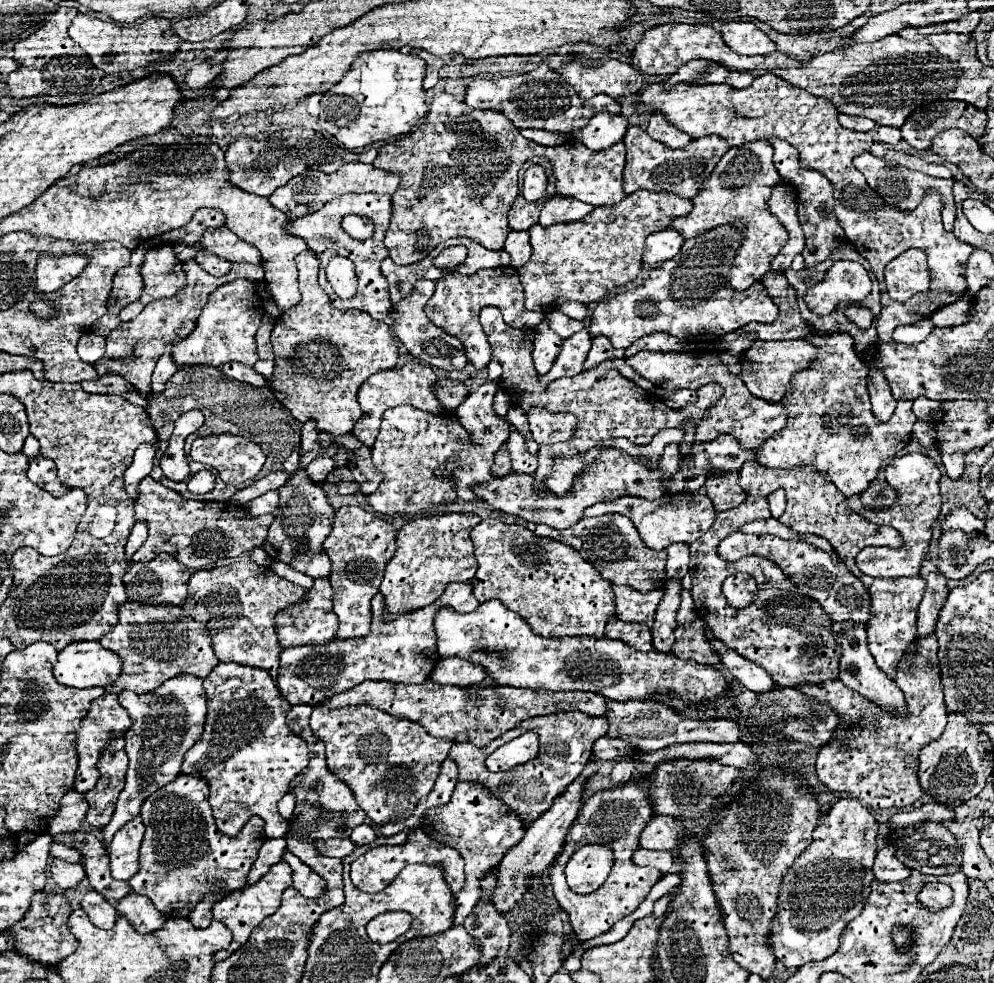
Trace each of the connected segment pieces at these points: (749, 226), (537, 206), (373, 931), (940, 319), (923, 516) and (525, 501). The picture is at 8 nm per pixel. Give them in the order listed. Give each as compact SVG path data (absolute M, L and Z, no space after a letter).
M757 140L731 148L719 160L713 174L705 180L705 186L699 192L699 196L693 198L693 210L683 218L675 218L669 224L669 228L677 230L685 240L701 236L707 230L717 228L721 224L733 224L741 228L745 233L742 240L743 247L740 247L735 254L733 268L727 274L727 284L733 290L747 290L771 270L771 260L781 252L781 248L789 240L787 230L781 226L781 222L777 222L777 218L767 208L771 190L777 184L779 184L779 174L773 166L771 142Z
M519 194L515 204L509 210L509 228L511 230L529 230L533 224L537 224L539 212L541 212L541 201L525 202L525 198Z
M387 912L373 918L366 926L367 935L377 944L387 944L405 934L411 926L411 916L407 912Z
M963 296L963 298L959 298L957 302L953 302L953 304L949 304L949 306L943 306L941 310L937 310L937 312L931 316L931 320L933 320L933 324L939 326L939 328L957 326L957 324L969 320L971 306L973 306L971 298Z
M909 452L901 458L893 458L889 466L885 468L885 480L893 486L897 492L897 502L889 508L865 508L861 504L861 496L853 494L847 498L847 506L861 516L865 516L869 522L875 524L887 524L895 528L901 538L903 546L895 550L895 556L881 556L881 562L877 564L879 574L887 574L889 578L899 578L899 576L917 576L921 570L921 562L927 554L929 540L931 540L931 528L941 512L941 494L939 494L939 478L941 470L935 464L933 458L929 458L923 452Z
M667 444L663 450L663 458L657 462L655 468L635 460L633 456L625 452L609 448L609 450L603 450L599 458L591 466L587 466L579 476L575 476L575 482L565 496L551 494L551 490L545 490L545 494L533 494L533 476L517 474L513 470L505 478L491 478L487 484L475 484L473 492L499 512L519 516L533 524L547 524L551 528L563 530L577 524L583 518L583 512L589 506L595 506L599 502L609 502L623 496L637 496L645 500L661 498L663 494L667 494L663 490L663 482L673 478L677 470L681 470L679 444Z

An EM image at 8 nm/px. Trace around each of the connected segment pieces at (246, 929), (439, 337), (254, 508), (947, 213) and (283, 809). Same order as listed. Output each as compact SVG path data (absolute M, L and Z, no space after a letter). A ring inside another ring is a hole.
M279 862L255 886L245 886L243 890L231 892L223 900L219 900L217 906L213 906L213 918L219 920L219 922L223 922L233 932L233 942L231 942L229 950L217 952L215 954L215 962L225 960L231 952L235 952L239 946L243 946L247 942L247 938L253 932L253 928L257 928L263 918L271 916L281 906L281 894L289 886L291 886L291 868L289 868L287 862Z
M421 280L421 282L417 282L417 286L413 288L413 294L409 294L409 298L403 298L401 302L393 304L391 314L389 314L391 320L393 320L393 332L405 344L409 354L413 358L421 360L423 364L429 364L433 368L441 368L445 372L463 370L465 364L467 364L463 344L457 338L453 338L451 334L447 334L445 330L437 328L423 312L425 302L431 298L433 292L435 292L435 282L433 280Z
M267 492L267 494L251 500L251 502L247 504L247 510L249 510L249 514L253 514L253 516L261 516L261 514L267 514L267 512L275 512L277 500L279 500L279 494L277 494L277 492Z
M861 154L855 158L855 168L865 176L867 184L873 188L873 192L877 192L883 202L887 206L893 206L893 208L899 208L899 210L913 210L925 196L925 188L937 188L943 196L943 226L945 230L953 232L953 222L955 222L955 202L953 202L953 194L951 194L951 188L955 184L953 178L949 180L943 180L943 178L933 178L933 176L927 176L927 174L921 174L921 172L913 172L913 170L907 170L903 166L897 166L897 164L891 164L883 158L877 158L873 154Z
M287 792L281 802L279 802L279 814L287 820L287 816L293 814L293 806L295 806L295 794L293 792Z

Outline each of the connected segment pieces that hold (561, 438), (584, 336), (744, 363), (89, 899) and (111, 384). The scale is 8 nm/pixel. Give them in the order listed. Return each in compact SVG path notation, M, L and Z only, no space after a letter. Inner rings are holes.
M533 408L527 412L533 440L537 444L555 444L565 442L573 436L577 418L569 412L547 412L541 408Z
M581 330L581 332L573 334L571 338L567 338L563 342L563 348L561 348L553 368L545 376L541 376L541 384L547 386L549 382L553 382L557 378L579 374L583 368L583 362L587 358L589 348L591 348L591 338L589 338L587 330Z
M789 340L789 342L755 342L741 358L741 380L749 388L749 392L767 402L779 402L789 388L789 380L795 372L803 370L811 364L811 358L817 354L817 348L805 340Z
M89 890L89 892L83 896L81 906L83 906L83 910L87 912L87 916L91 918L91 922L93 922L97 928L103 928L103 930L113 928L113 924L115 924L117 918L119 918L115 906L109 904L109 902L107 902L99 892L95 892L95 890Z
M105 374L97 382L83 382L81 386L85 392L91 392L91 394L117 394L141 408L146 408L148 405L147 399L139 396L135 388L123 376L117 376L117 374Z

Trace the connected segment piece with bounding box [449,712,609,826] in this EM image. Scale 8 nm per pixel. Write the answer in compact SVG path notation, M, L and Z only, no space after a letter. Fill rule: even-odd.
M561 712L561 714L553 714L553 716L539 716L539 718L531 718L521 722L517 728L501 734L499 738L495 738L489 746L485 748L477 748L471 742L461 742L461 744L453 744L451 748L451 758L455 760L457 768L459 768L459 780L465 782L477 782L483 784L493 796L497 796L497 800L505 802L519 818L525 826L529 826L533 820L537 820L543 812L547 812L553 806L553 800L563 794L567 790L567 786L579 776L583 764L589 760L591 756L591 744L605 736L609 730L607 720L601 718L593 718L581 712ZM521 730L533 730L539 736L539 754L533 762L527 764L519 764L507 772L489 772L485 766L487 756L497 750L497 746L503 746L505 742L521 736Z

